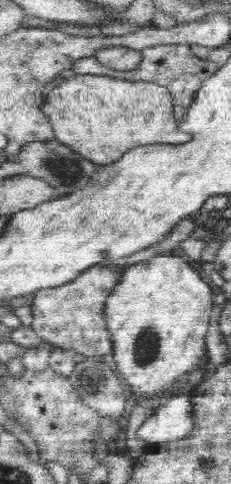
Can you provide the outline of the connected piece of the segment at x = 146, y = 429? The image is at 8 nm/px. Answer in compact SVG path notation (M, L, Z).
M195 392L175 395L160 404L156 411L149 412L147 419L136 432L136 436L145 442L156 444L158 446L169 446L177 440L189 438L191 431L194 429L193 424L193 405Z

